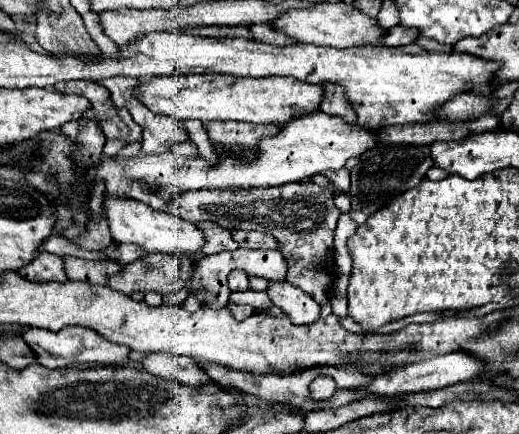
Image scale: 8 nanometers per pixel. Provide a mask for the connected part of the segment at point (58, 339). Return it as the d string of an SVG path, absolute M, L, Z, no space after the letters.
M30 327L24 335L26 345L32 349L32 353L36 355L38 363L48 367L48 369L60 369L60 367L74 367L74 365L84 365L84 363L98 363L98 365L122 365L128 361L128 347L110 343L106 339L102 339L100 335L96 335L94 331L86 329L86 327L64 327L58 333L46 331L46 329L38 329L38 327Z

